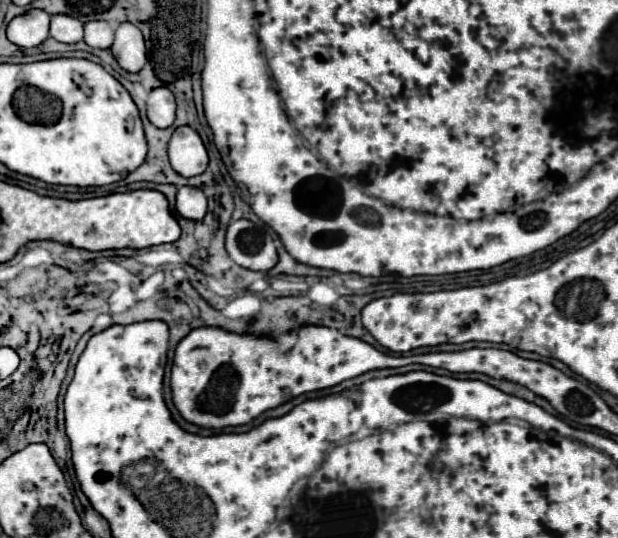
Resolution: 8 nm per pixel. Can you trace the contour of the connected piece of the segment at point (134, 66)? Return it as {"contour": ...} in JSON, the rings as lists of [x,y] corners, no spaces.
{"contour":[[[128,21],[116,27],[116,39],[110,49],[124,71],[136,73],[146,63],[146,47],[144,47],[142,31]]]}

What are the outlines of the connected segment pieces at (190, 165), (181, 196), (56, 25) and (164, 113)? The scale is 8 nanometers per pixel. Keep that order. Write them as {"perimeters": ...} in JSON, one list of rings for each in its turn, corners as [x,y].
{"perimeters":[[[[182,125],[174,131],[170,139],[168,155],[170,155],[170,163],[174,171],[178,171],[182,177],[200,175],[208,167],[206,147],[200,135],[188,125]]],[[[180,187],[176,195],[176,211],[192,221],[200,221],[206,215],[206,197],[198,187]]],[[[52,15],[50,17],[50,35],[62,43],[76,43],[82,39],[82,21],[70,15]]],[[[158,87],[158,89],[150,91],[146,105],[148,105],[148,119],[156,127],[166,129],[174,123],[176,99],[174,99],[174,93],[168,87]]]]}

